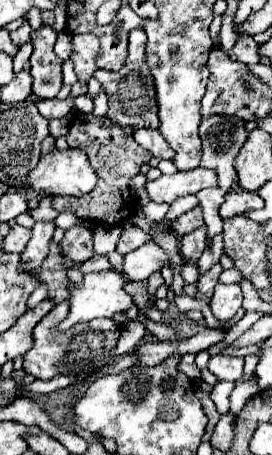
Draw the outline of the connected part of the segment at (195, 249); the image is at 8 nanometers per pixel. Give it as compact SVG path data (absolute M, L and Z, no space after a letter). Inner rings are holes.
M200 227L200 229L196 229L196 231L192 231L192 233L180 237L180 253L182 253L184 259L198 261L204 249L206 249L204 227Z

